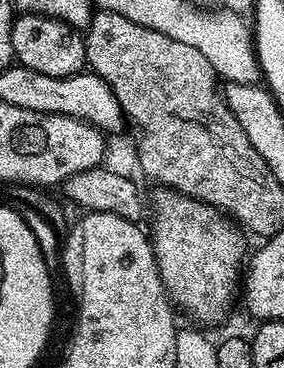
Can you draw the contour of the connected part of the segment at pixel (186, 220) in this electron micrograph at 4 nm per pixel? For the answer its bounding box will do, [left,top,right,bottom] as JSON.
[149,188,245,322]

